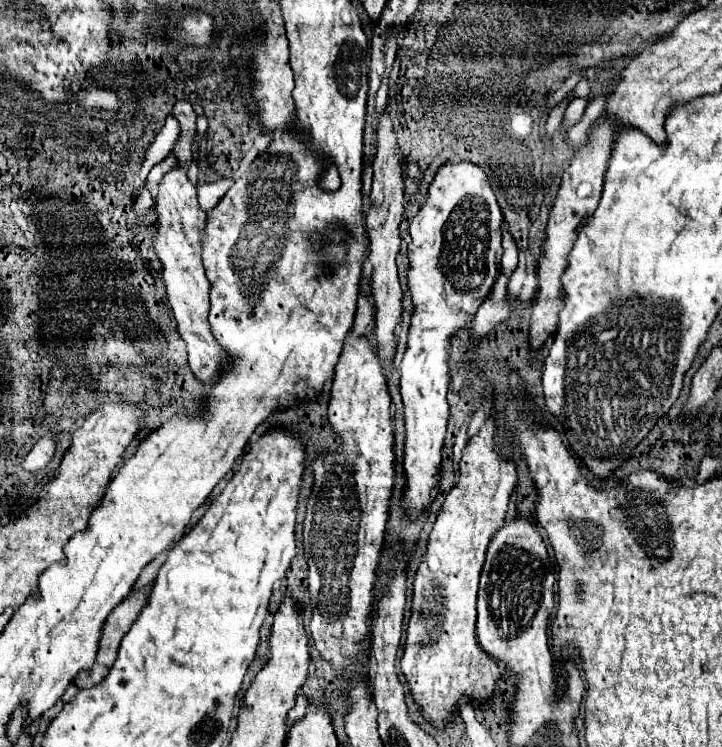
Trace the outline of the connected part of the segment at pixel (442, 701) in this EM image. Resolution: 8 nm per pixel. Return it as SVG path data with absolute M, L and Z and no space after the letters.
M486 419L478 435L472 437L472 441L464 447L464 453L460 459L460 479L452 487L452 491L446 495L442 511L438 513L434 529L430 533L428 549L422 557L422 563L414 579L412 615L408 623L408 639L406 639L406 649L404 649L400 667L414 693L416 705L422 709L424 717L434 725L442 725L444 719L452 717L464 693L472 701L488 699L496 691L498 679L500 679L498 663L480 647L478 635L476 635L476 593L478 593L480 571L484 565L486 549L494 533L504 527L504 517L510 503L510 495L516 487L514 463L500 459L500 455L492 449L494 431L496 431L494 419Z

